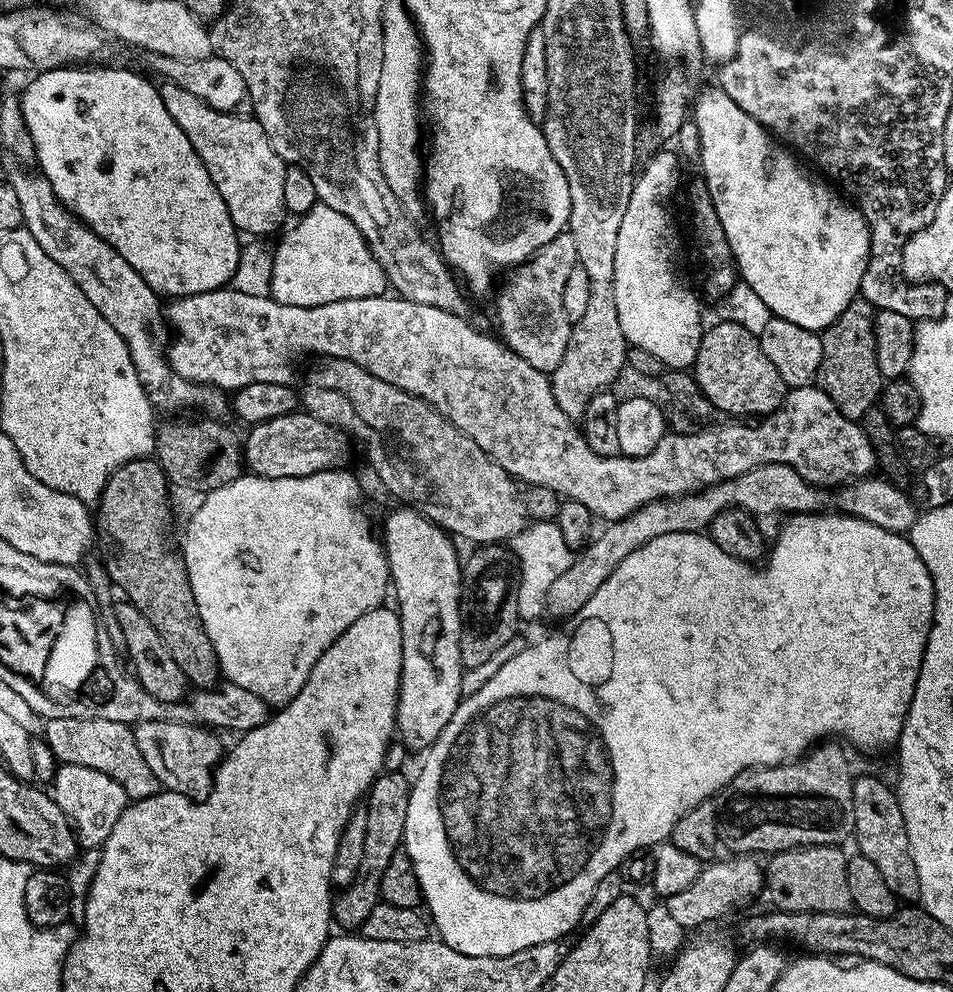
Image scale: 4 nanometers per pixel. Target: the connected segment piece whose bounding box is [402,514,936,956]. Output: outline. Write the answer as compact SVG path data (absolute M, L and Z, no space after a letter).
M832 514L789 515L785 519L788 521L785 522L784 529L776 536L776 545L773 548L771 545L770 555L759 566L726 554L726 550L718 548L711 535L708 534L698 532L662 534L662 538L654 538L654 542L646 542L646 546L634 550L634 554L630 554L630 558L622 558L622 562L618 562L618 570L614 570L614 574L610 574L610 578L606 578L606 582L602 582L602 586L598 586L594 598L590 598L590 602L586 602L586 606L582 606L582 610L578 610L563 621L564 632L552 632L549 636L542 637L537 644L536 641L529 643L528 648L523 650L522 654L517 654L506 662L498 674L490 678L490 682L482 687L482 690L461 699L458 710L454 710L454 718L450 718L446 730L442 730L442 734L423 753L424 765L421 766L420 773L412 780L410 806L406 809L406 826L404 827L402 845L403 851L407 852L408 857L412 860L412 872L416 875L416 881L420 883L420 895L423 903L425 905L428 903L427 915L430 917L435 931L436 928L440 931L437 932L439 939L443 940L446 946L471 956L505 956L506 954L514 954L518 950L526 950L530 946L538 946L542 942L563 941L565 939L563 936L567 932L572 932L579 926L584 911L592 904L594 886L598 886L598 882L602 882L602 878L606 878L606 874L617 871L623 865L624 859L630 854L665 843L671 837L674 826L678 826L678 818L682 818L682 814L694 810L694 806L709 803L720 789L725 788L738 774L751 768L769 768L790 760L799 760L817 742L824 742L829 738L840 738L836 736L845 736L846 739L852 740L854 747L865 748L868 752L876 752L879 748L888 748L891 744L893 747L899 741L910 710L910 702L914 698L926 642L932 629L932 615L936 601L934 582L930 578L930 570L926 570L922 558L918 558L918 550L914 550L912 541L907 535L882 530L882 526L874 526L874 522L866 522L857 516L828 515Z

